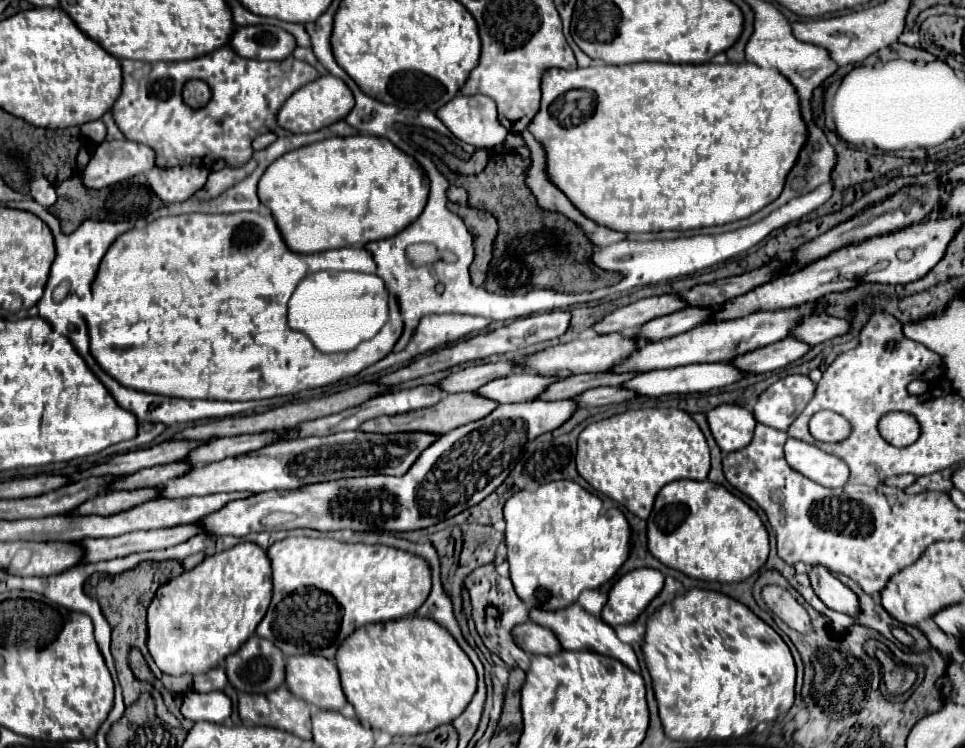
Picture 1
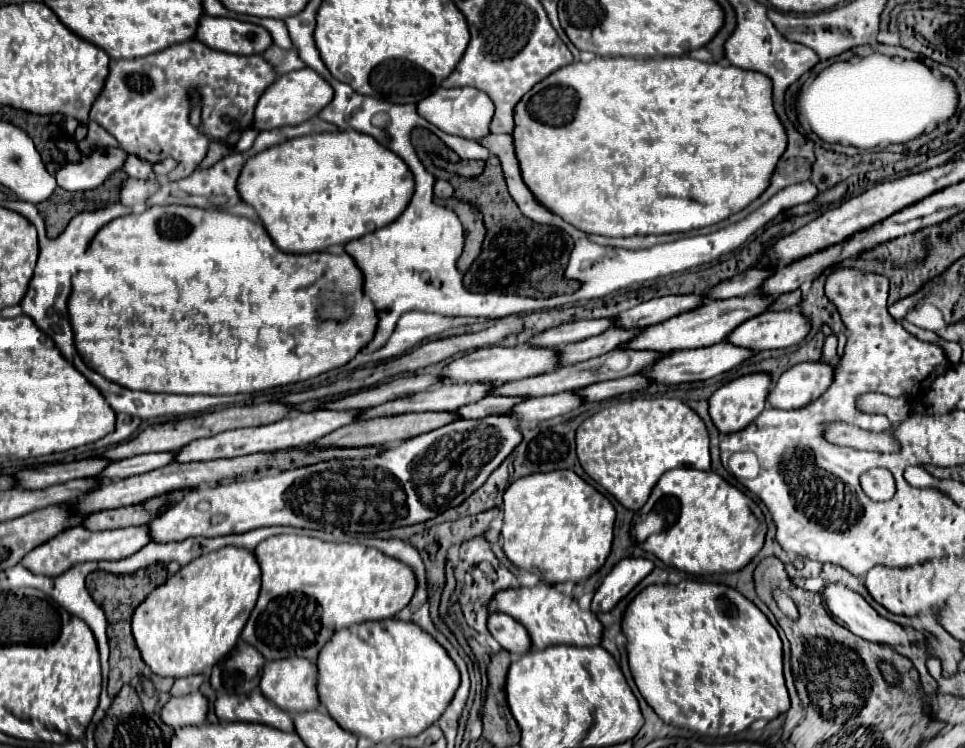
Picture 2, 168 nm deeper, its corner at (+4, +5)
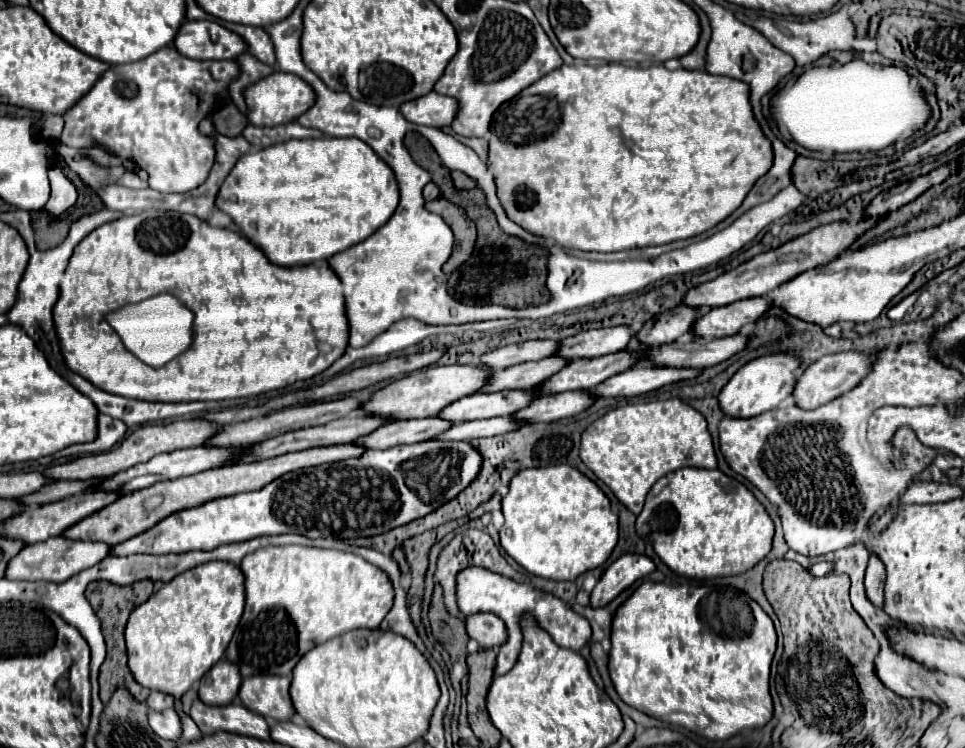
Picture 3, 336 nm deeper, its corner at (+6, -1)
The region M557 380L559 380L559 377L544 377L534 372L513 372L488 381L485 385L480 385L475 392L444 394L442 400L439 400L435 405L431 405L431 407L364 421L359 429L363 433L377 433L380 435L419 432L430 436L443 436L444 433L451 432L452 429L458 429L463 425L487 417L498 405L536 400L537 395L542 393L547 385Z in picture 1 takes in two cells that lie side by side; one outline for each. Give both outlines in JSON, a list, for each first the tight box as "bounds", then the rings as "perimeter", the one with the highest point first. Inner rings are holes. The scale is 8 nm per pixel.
[{"bounds":[474,372,559,405],"perimeter":[[[513,372],[480,385],[474,393],[498,405],[536,400],[547,385],[559,377],[544,377],[534,372]]]},{"bounds":[359,392,496,436],"perimeter":[[[474,392],[444,394],[442,400],[439,400],[435,405],[431,405],[431,407],[424,407],[423,409],[399,415],[376,417],[375,419],[364,421],[359,426],[359,429],[363,433],[377,433],[380,435],[419,432],[430,436],[443,436],[444,433],[451,432],[452,429],[458,429],[463,425],[468,425],[473,423],[473,421],[479,421],[479,419],[487,417],[495,409],[496,403],[485,400],[484,397],[478,397]]]}]

